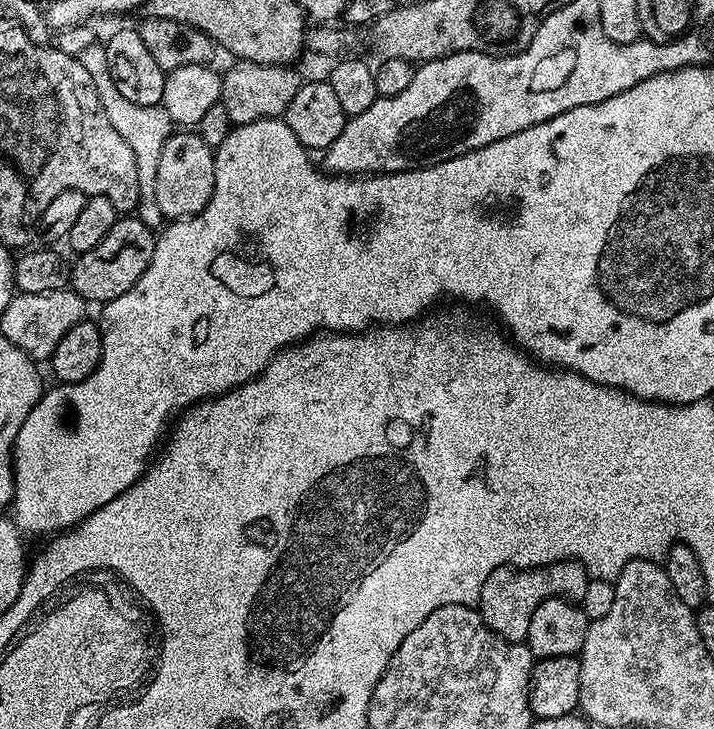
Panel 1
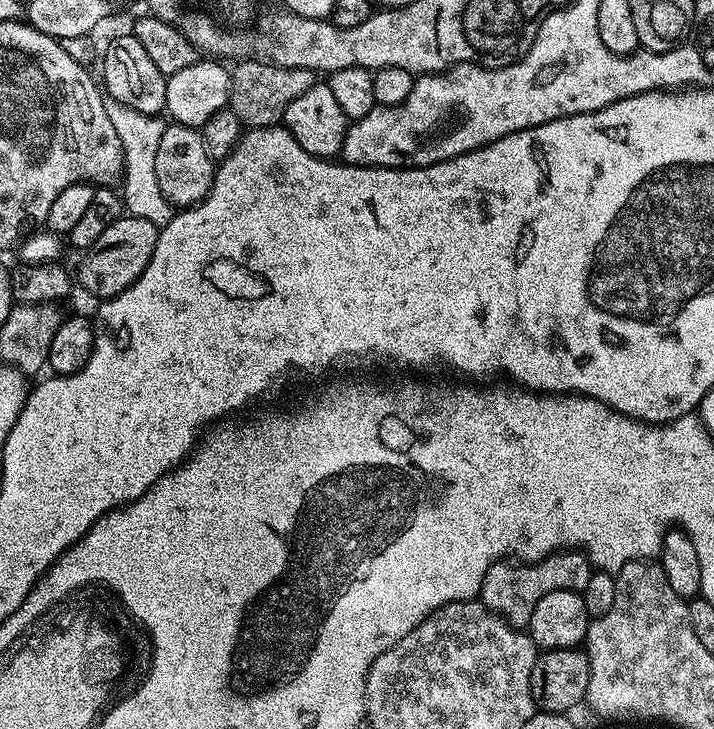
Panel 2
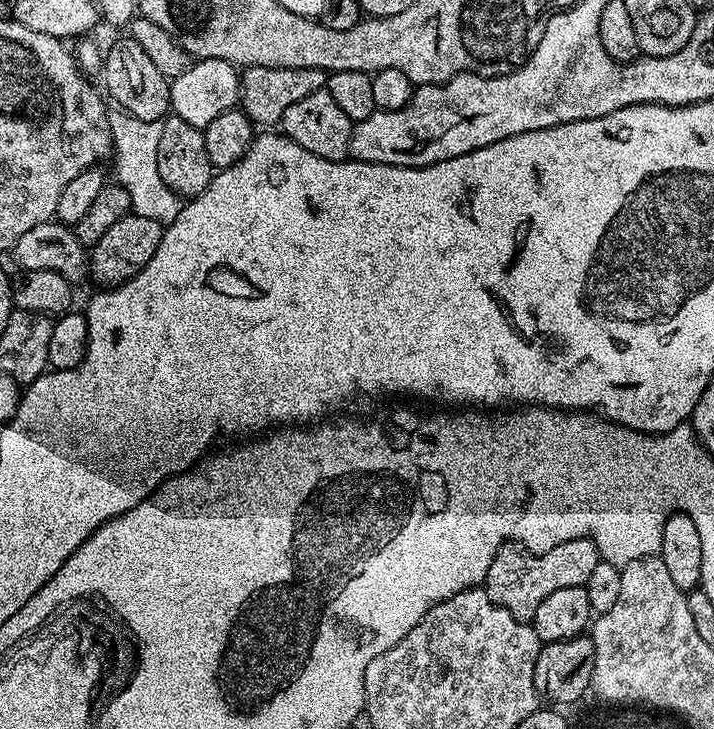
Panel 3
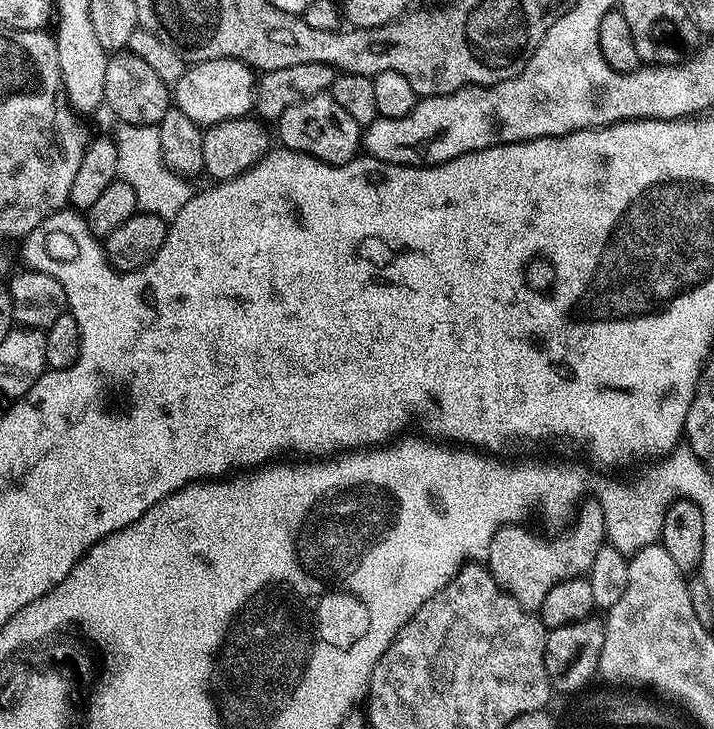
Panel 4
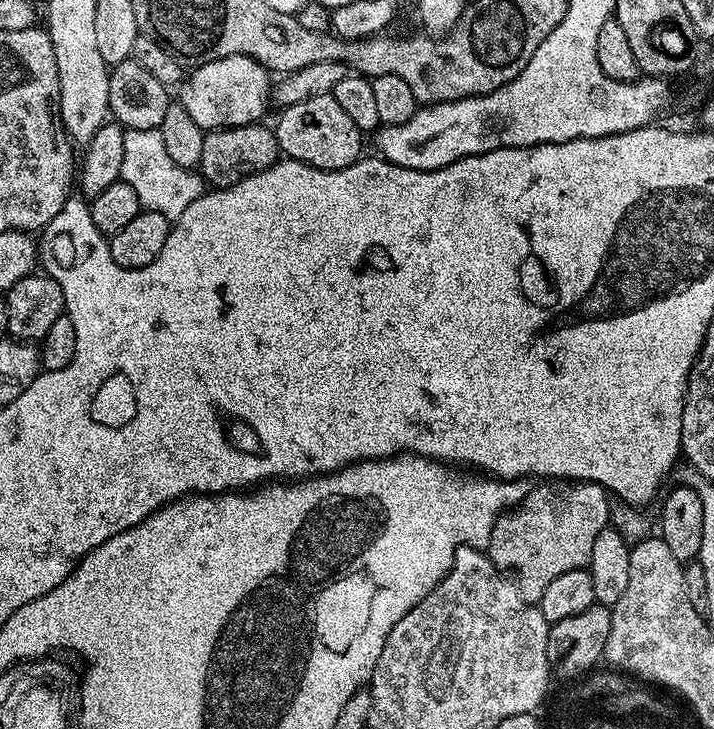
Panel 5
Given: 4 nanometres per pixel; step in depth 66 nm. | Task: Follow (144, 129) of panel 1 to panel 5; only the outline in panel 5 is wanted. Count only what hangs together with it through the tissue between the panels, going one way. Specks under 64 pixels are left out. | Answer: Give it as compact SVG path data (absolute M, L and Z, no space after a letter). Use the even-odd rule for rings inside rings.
M159 128L150 130L127 129L124 134L124 151L122 153L122 174L120 179L134 186L134 194L138 194L141 209L162 214L169 222L174 222L206 191L203 179L190 168L183 168L171 161L170 154L166 154L166 145L162 143Z

